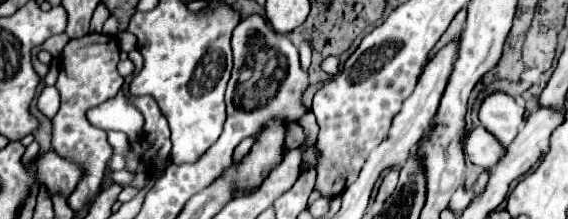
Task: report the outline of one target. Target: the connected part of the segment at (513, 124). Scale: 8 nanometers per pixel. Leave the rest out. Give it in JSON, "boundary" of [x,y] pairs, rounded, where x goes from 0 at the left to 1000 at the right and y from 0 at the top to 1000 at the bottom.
{"boundary":[[[864,425],[850,452],[843,489],[843,553],[847,571],[882,644],[882,662],[896,662],[910,616],[910,589],[924,562],[921,489],[893,425]]]}

